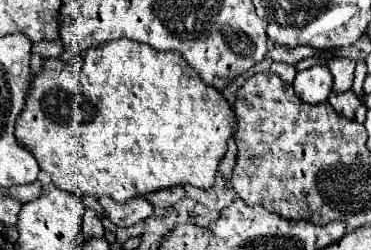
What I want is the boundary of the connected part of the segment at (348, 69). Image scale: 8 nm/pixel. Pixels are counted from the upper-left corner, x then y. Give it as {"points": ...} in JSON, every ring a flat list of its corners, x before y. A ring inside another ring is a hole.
{"points":[[335,57,329,61,329,71,333,73,333,79,335,79,335,85,333,85,333,91,335,93,345,93,351,89,353,85,353,71,355,71,355,61,351,59,341,59,341,57]]}

